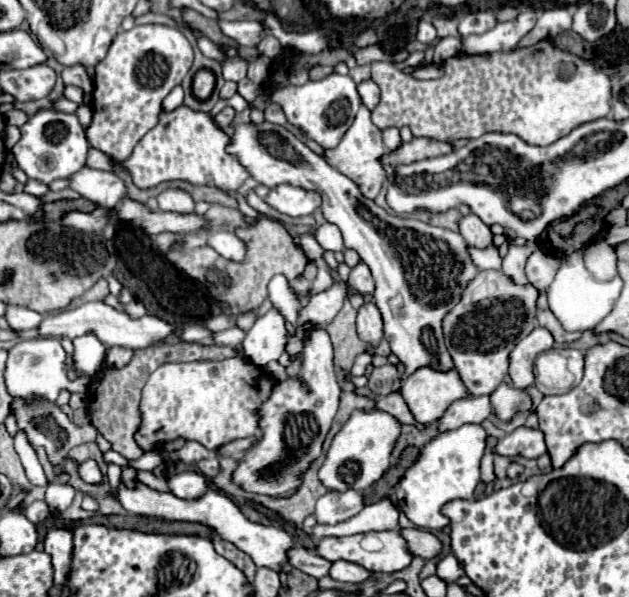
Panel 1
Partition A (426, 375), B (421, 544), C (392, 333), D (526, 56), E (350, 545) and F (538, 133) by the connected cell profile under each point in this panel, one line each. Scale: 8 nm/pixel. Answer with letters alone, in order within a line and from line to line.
A
B
C
D F
E

